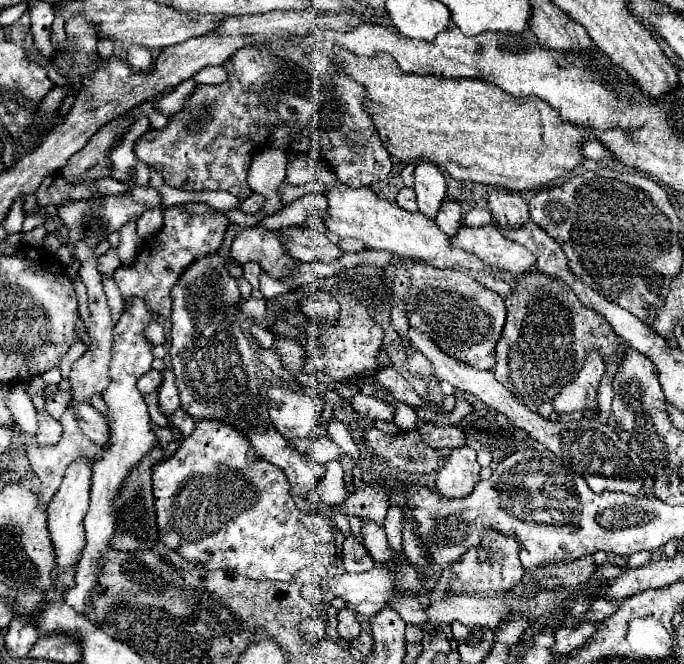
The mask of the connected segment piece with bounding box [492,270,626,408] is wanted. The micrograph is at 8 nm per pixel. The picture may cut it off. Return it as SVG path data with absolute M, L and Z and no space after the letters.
M536 270L526 272L512 286L512 292L506 296L506 310L508 316L496 346L496 366L492 372L528 408L554 400L560 388L572 380L574 370L582 370L590 350L596 348L602 358L616 358L618 362L626 352L624 340L614 334L604 316L584 308L568 284L560 284L560 280L552 280L552 276Z

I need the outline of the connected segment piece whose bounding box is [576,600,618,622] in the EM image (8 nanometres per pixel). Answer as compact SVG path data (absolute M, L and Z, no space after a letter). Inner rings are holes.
M596 600L592 602L592 608L588 610L588 616L576 616L576 622L582 620L606 620L608 616L612 616L618 610L618 602L612 600Z

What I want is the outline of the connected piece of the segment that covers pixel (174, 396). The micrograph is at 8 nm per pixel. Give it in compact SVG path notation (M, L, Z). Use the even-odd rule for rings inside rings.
M166 368L164 372L164 382L160 388L160 400L158 400L158 408L160 412L168 418L178 406L180 406L180 398L178 398L178 388L176 388L176 378L172 374L170 368Z

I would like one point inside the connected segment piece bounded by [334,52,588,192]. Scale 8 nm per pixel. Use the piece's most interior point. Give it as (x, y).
(475, 131)

